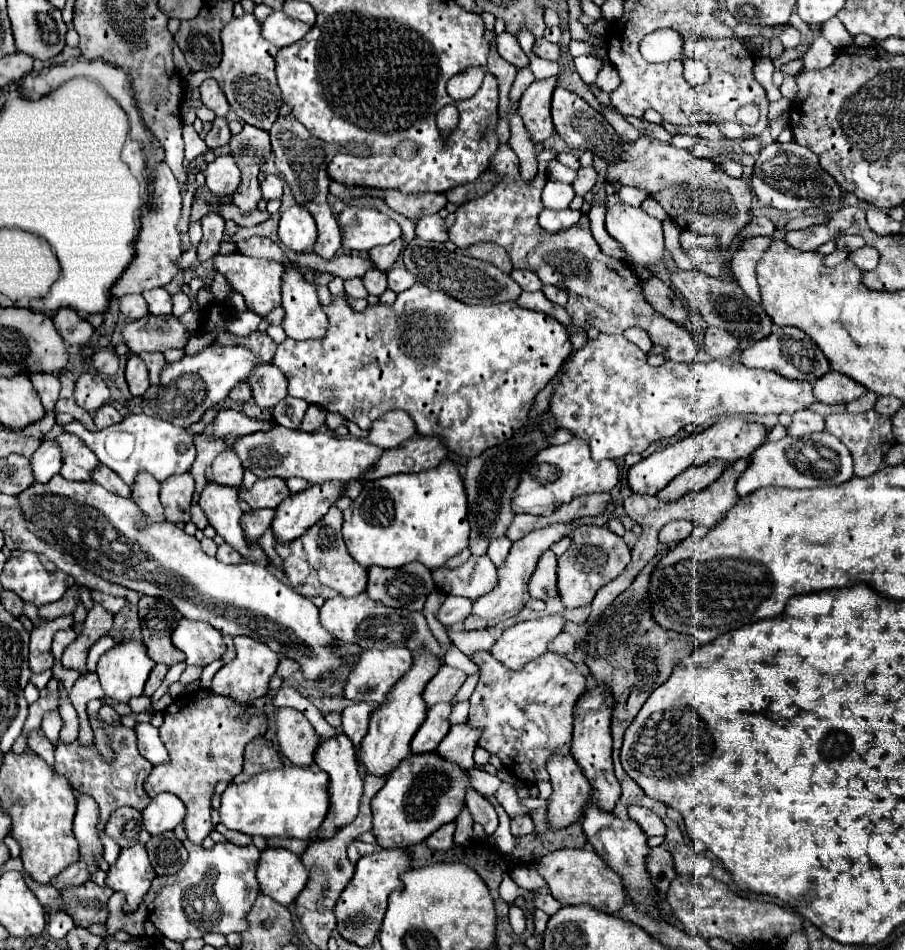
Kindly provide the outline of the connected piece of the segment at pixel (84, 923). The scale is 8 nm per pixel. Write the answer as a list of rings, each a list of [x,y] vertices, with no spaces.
[[[84,882],[84,886],[68,886],[58,890],[62,896],[62,906],[64,912],[74,920],[76,926],[88,928],[92,924],[106,924],[108,918],[108,896],[112,894],[112,890],[108,886],[98,886],[96,882]]]

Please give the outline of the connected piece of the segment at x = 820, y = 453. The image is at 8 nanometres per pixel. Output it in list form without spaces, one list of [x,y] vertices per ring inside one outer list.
[[[818,432],[802,438],[786,436],[778,442],[764,442],[758,446],[750,464],[740,474],[736,482],[736,492],[740,496],[748,496],[750,492],[762,486],[786,486],[786,488],[820,488],[820,486],[838,486],[854,476],[852,472],[852,456],[848,448],[832,434]]]

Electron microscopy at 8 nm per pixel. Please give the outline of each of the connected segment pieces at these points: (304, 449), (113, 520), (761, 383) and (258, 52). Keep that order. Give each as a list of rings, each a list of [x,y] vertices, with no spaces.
[[[274,426],[268,432],[254,432],[248,436],[242,436],[232,442],[232,450],[240,456],[240,462],[246,470],[254,472],[256,478],[304,478],[308,484],[320,484],[328,480],[340,480],[348,482],[358,476],[362,476],[366,470],[370,470],[380,454],[382,448],[364,442],[360,438],[336,438],[324,432],[302,432],[302,430],[288,430],[284,426]]]
[[[56,474],[48,484],[32,484],[18,496],[18,502],[26,516],[32,516],[32,524],[44,530],[46,542],[60,548],[64,554],[72,554],[80,566],[102,576],[108,582],[120,584],[144,596],[158,596],[170,600],[176,610],[182,612],[188,620],[210,622],[216,630],[230,636],[250,636],[268,644],[280,656],[296,660],[306,678],[316,680],[326,672],[340,668],[342,658],[334,654],[334,636],[322,628],[318,618],[318,608],[292,588],[284,586],[266,566],[254,562],[242,562],[236,566],[218,562],[212,556],[206,556],[200,548],[200,542],[194,536],[188,536],[182,528],[170,522],[152,524],[142,530],[136,528],[140,510],[130,498],[120,498],[100,484],[72,482]]]
[[[608,334],[588,340],[584,348],[580,348],[576,354],[570,354],[570,362],[562,366],[558,378],[560,384],[550,398],[552,414],[556,414],[556,426],[572,432],[576,438],[586,440],[594,460],[616,460],[626,454],[640,454],[652,442],[674,436],[686,424],[702,426],[710,418],[722,414],[794,414],[796,410],[808,408],[812,402],[816,402],[810,382],[792,382],[770,370],[752,370],[740,362],[734,362],[732,358],[708,362],[694,360],[692,364],[668,360],[654,368],[646,362],[646,354],[626,336]]]
[[[244,14],[228,22],[222,28],[222,46],[222,62],[210,72],[210,76],[220,84],[230,108],[238,114],[240,120],[250,126],[270,130],[282,106],[280,88],[274,74],[274,58],[278,48],[262,38],[260,24],[256,22],[254,14]]]

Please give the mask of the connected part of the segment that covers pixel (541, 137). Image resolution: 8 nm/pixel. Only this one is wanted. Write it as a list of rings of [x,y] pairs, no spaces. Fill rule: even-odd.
[[[556,78],[536,80],[520,98],[518,114],[536,142],[544,142],[554,132],[554,124],[550,118],[550,98],[554,88]]]

